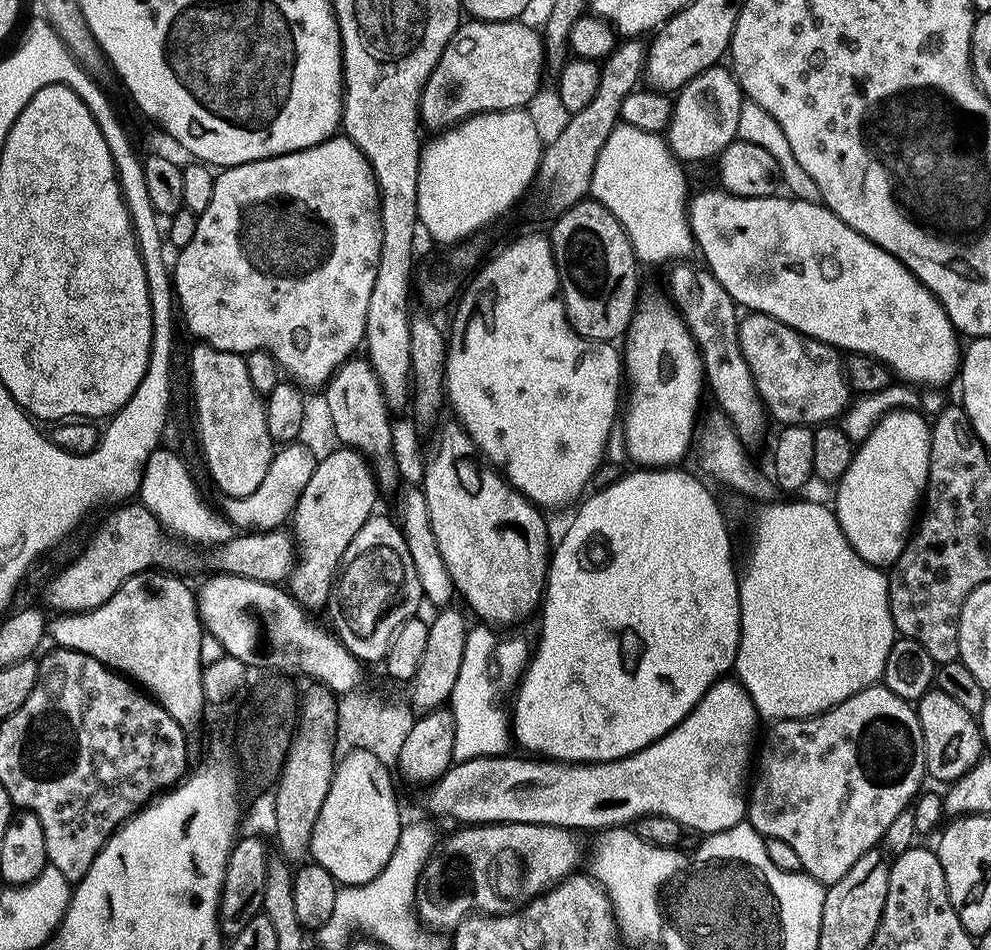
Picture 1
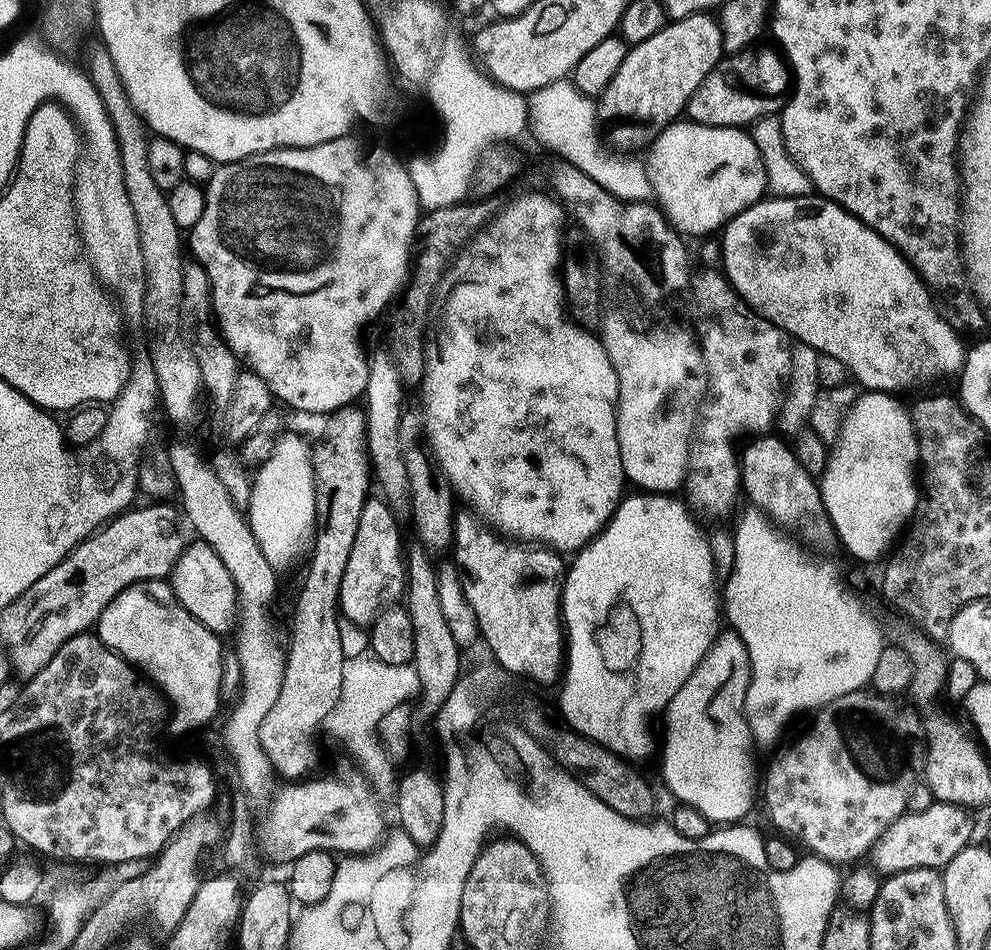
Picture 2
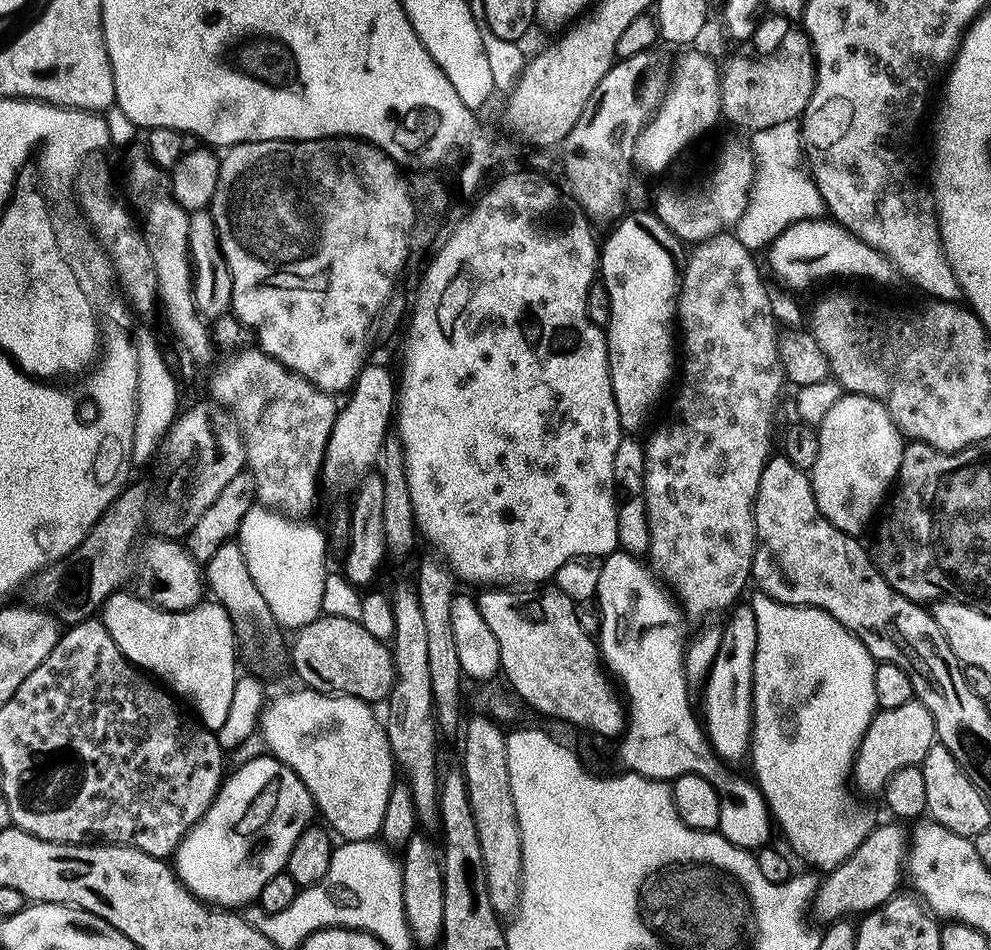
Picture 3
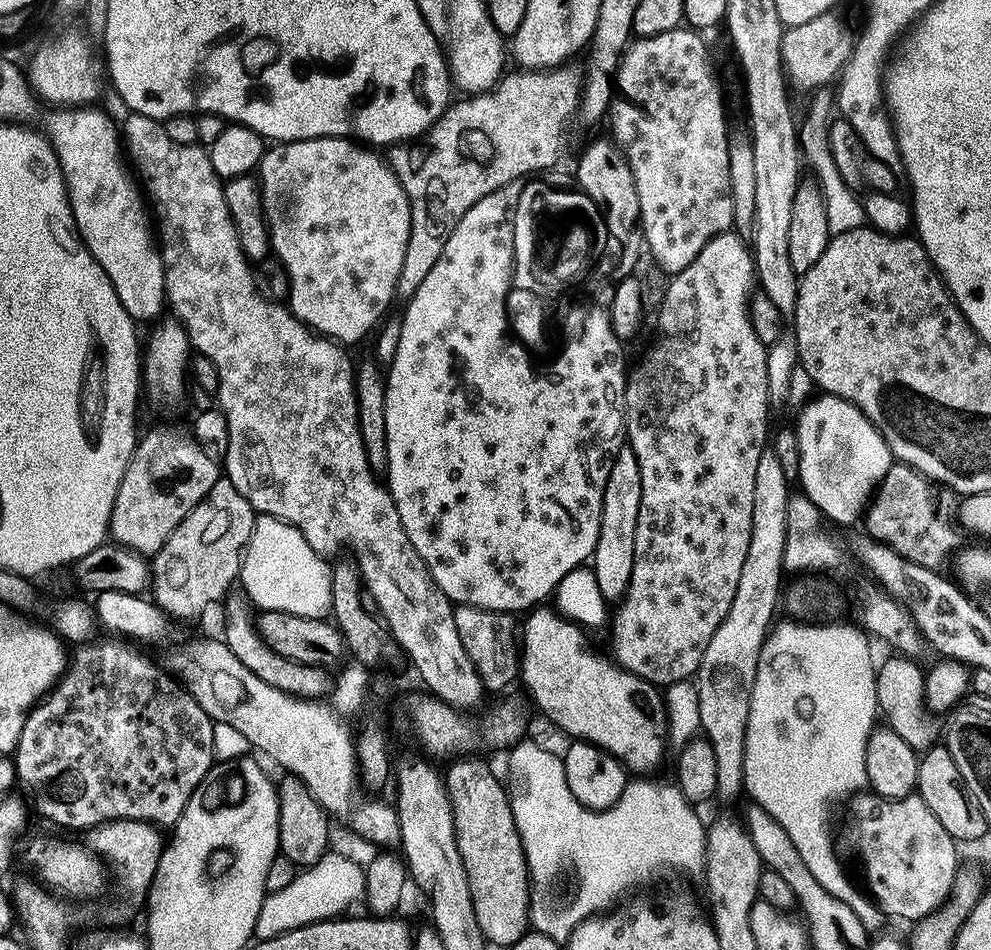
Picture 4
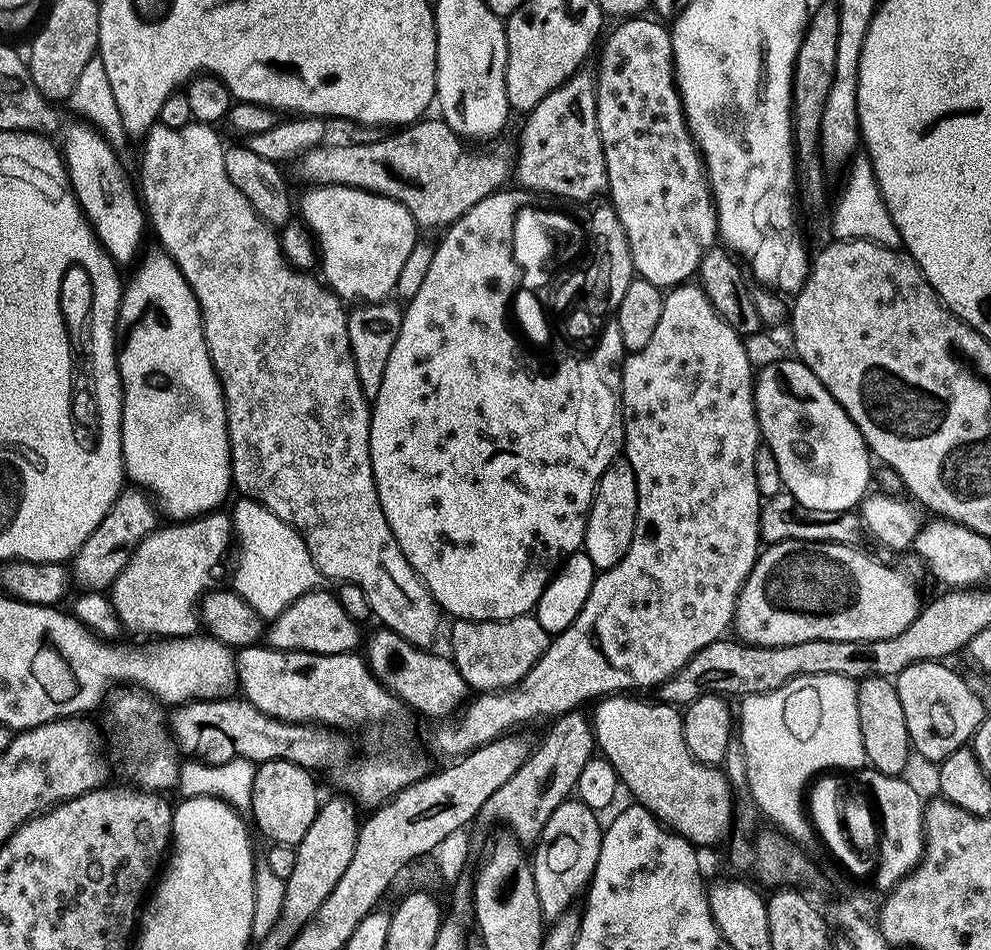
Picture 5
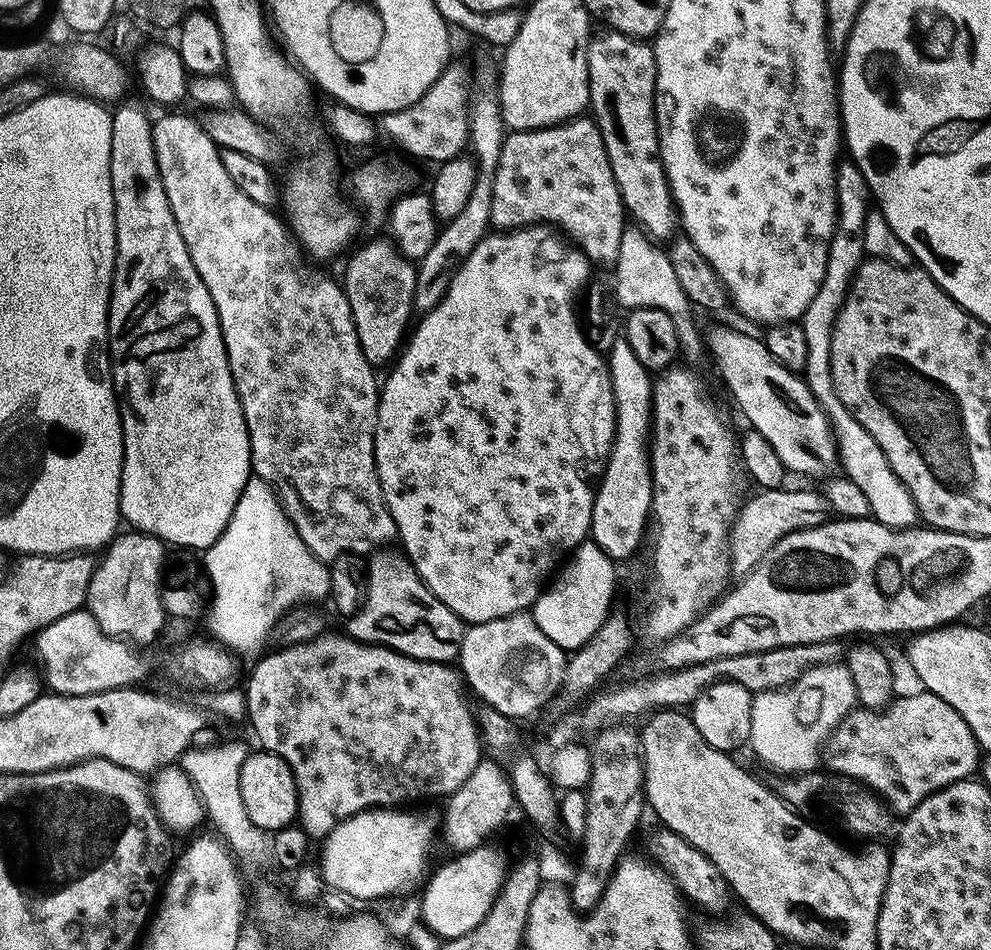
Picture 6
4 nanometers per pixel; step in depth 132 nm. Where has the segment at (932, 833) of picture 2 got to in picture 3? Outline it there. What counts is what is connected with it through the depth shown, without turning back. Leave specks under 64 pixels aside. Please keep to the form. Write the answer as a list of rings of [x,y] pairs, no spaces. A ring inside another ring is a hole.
[[[899,823],[873,827],[872,832],[860,843],[837,868],[827,873],[825,880],[819,881],[816,895],[812,898],[810,912],[813,917],[831,922],[849,917],[852,913],[867,914],[882,906],[891,896],[897,895],[896,888],[902,884],[902,869],[906,864],[906,832]]]

